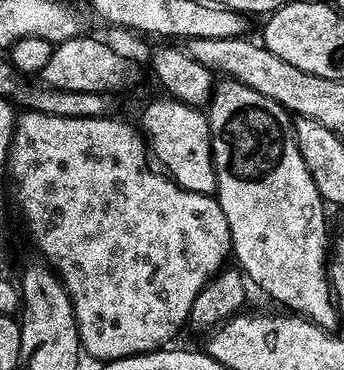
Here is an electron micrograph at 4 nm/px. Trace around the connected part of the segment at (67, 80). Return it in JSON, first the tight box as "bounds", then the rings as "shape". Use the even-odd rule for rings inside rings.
{"bounds":[40,34,138,92],"shape":[[[79,34],[54,45],[48,66],[40,73],[45,87],[56,90],[88,90],[89,92],[114,92],[125,84],[130,84],[138,76],[138,68],[126,56],[121,56],[114,48],[109,48],[94,36]]]}

